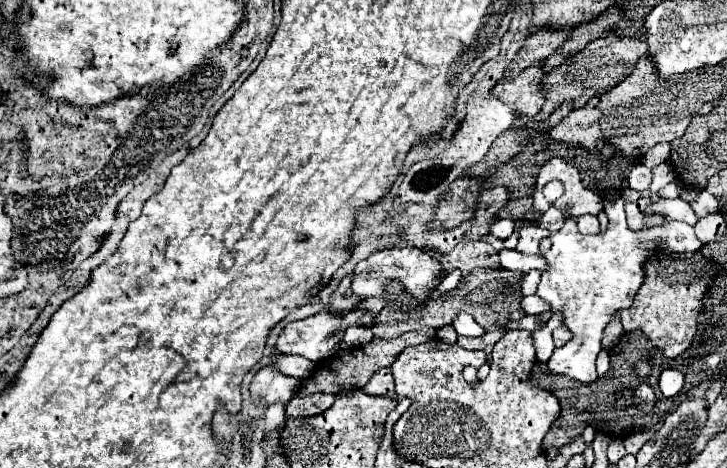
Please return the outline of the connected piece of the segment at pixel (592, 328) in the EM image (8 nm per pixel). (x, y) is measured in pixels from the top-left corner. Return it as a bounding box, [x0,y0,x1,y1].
[516,191,702,383]

